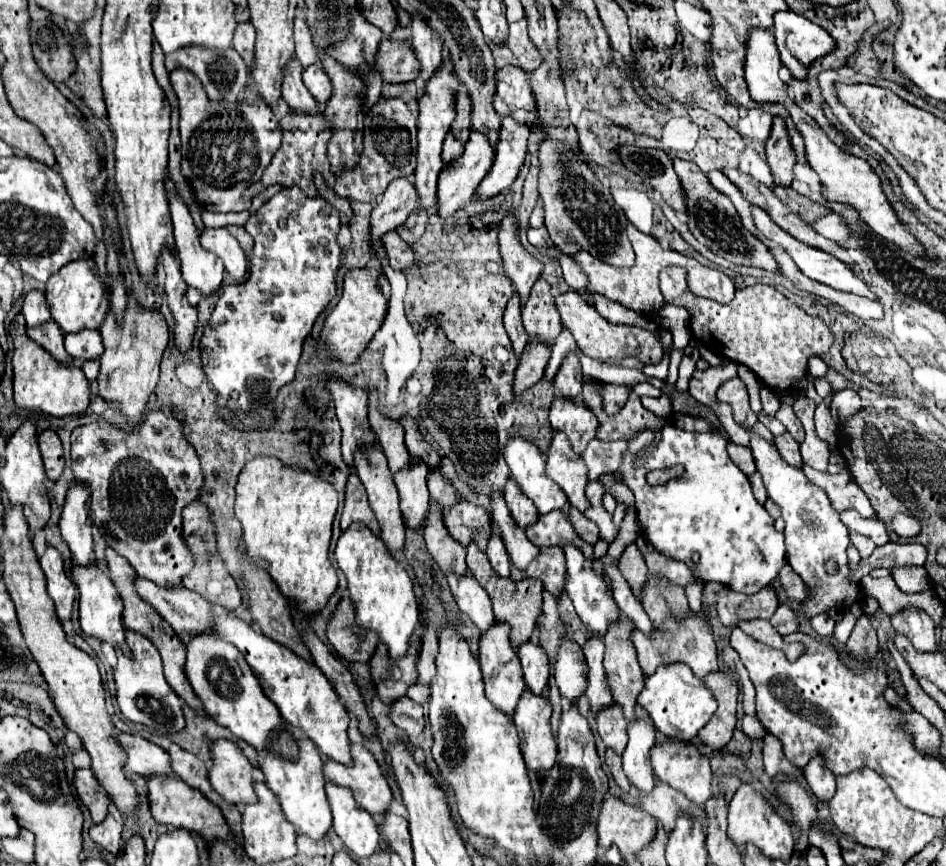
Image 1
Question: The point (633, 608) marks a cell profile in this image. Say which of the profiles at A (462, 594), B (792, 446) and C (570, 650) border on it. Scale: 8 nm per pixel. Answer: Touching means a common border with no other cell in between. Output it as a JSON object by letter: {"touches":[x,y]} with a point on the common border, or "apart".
{"A":"apart","B":"apart","C":"apart"}

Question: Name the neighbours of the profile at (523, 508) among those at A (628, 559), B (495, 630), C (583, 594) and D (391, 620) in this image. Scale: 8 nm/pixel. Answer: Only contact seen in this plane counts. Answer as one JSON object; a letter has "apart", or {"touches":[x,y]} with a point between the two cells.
{"A":"apart","B":"apart","C":"apart","D":"apart"}

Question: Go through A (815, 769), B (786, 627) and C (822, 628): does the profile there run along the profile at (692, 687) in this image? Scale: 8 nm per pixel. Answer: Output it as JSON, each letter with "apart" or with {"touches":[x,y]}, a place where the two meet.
{"A":"apart","B":"apart","C":"apart"}

